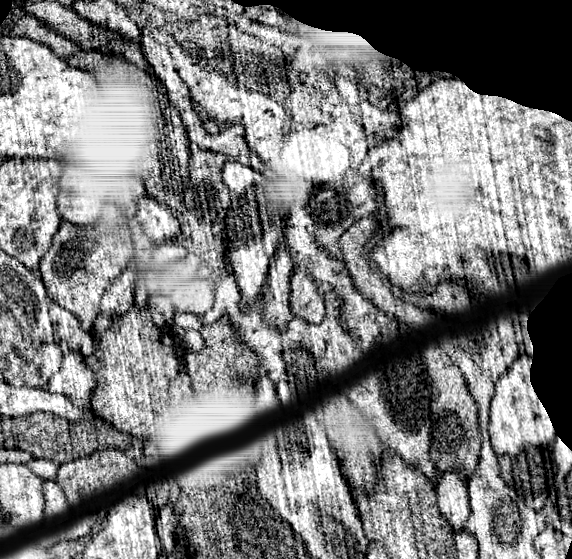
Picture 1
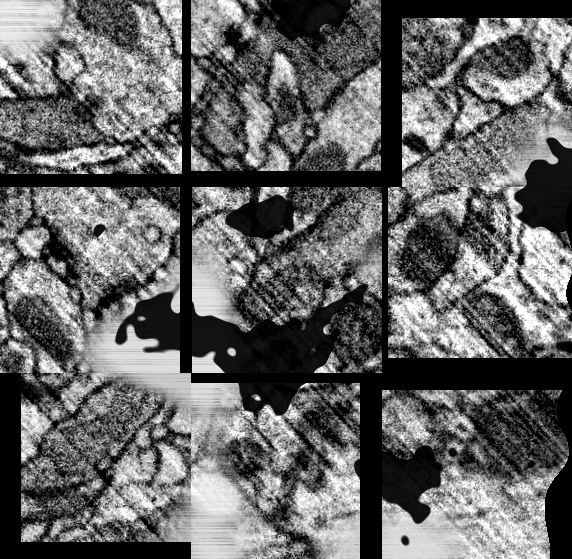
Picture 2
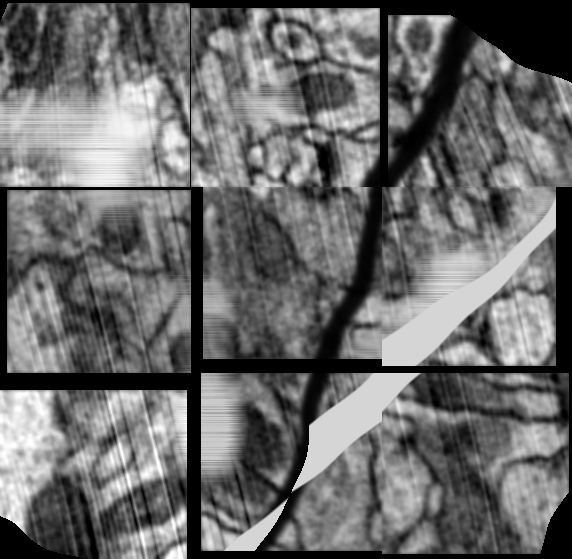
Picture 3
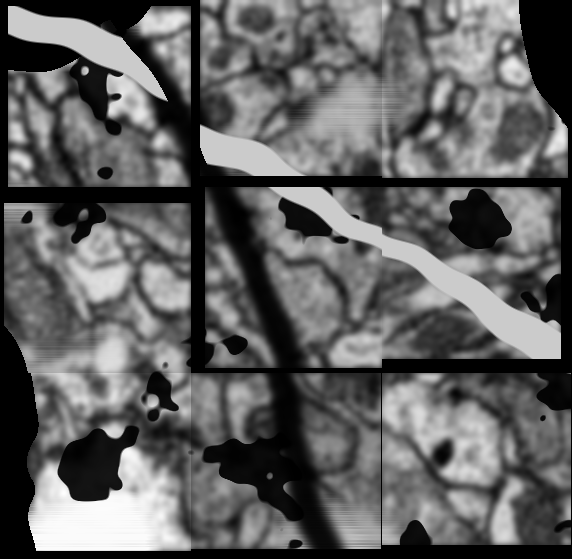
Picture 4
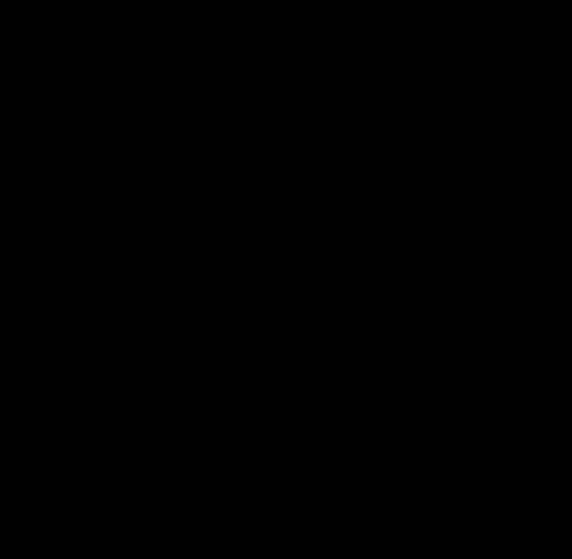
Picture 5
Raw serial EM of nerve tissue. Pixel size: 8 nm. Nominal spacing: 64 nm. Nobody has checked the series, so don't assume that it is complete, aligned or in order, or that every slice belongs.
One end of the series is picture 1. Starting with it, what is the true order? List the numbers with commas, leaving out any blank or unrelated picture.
1, 2, 4, 3

